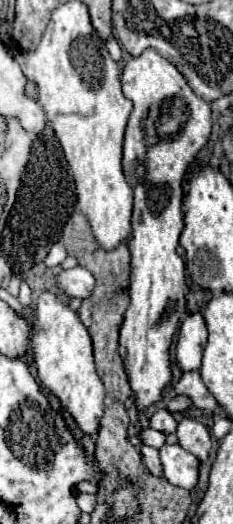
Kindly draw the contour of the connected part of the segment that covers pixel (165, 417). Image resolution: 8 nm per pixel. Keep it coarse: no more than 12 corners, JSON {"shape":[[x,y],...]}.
{"shape":[[157,410],[149,418],[153,430],[171,434],[177,422],[171,412]]}

